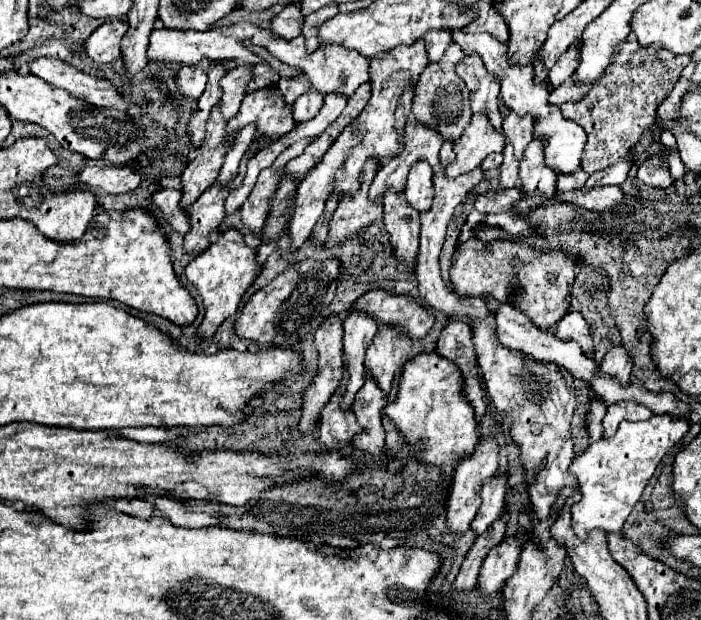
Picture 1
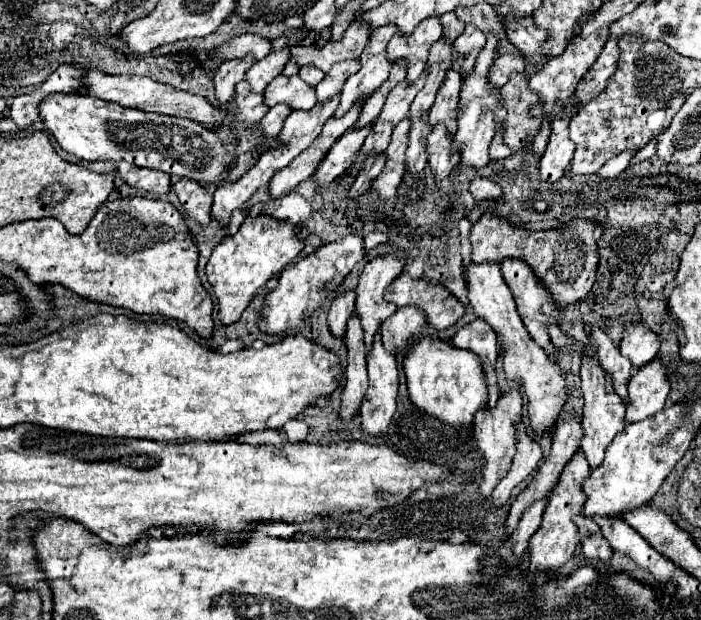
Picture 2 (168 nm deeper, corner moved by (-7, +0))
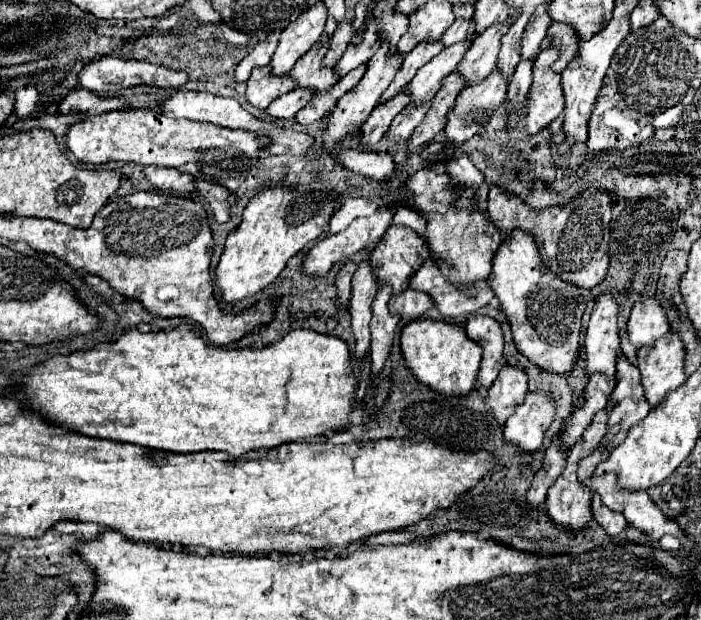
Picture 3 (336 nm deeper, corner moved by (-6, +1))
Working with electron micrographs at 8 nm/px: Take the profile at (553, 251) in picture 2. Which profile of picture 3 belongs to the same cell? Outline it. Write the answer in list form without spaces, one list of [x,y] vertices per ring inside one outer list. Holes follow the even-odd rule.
[[[494,184],[488,194],[488,214],[504,236],[508,236],[516,228],[534,234],[544,264],[562,280],[572,282],[580,288],[594,288],[604,280],[610,262],[608,242],[612,220],[612,196],[606,190],[592,186],[582,190],[566,206],[534,210],[524,204],[518,196]]]

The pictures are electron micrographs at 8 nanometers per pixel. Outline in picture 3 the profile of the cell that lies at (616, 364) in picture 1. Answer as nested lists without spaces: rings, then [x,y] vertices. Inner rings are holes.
[[[644,298],[632,308],[628,320],[628,336],[636,348],[650,346],[668,330],[670,322],[666,318],[666,310],[662,310],[662,304],[656,298]]]

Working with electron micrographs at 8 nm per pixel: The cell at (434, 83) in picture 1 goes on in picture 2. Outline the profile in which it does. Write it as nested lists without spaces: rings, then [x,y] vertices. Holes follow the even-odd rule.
[[[467,25],[465,31],[455,39],[453,43],[453,57],[451,57],[451,63],[457,63],[457,61],[463,61],[461,65],[461,77],[467,79],[469,71],[473,71],[475,67],[475,59],[477,59],[477,53],[481,51],[481,47],[485,45],[485,35],[473,27],[473,25]]]

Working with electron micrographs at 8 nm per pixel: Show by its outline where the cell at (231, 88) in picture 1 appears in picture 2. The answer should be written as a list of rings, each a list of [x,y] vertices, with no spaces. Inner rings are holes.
[[[289,33],[289,35],[283,35],[273,41],[273,51],[265,59],[257,61],[245,73],[245,79],[253,93],[261,93],[289,63],[289,51],[285,49],[285,45],[295,45],[299,41],[301,41],[301,33]]]

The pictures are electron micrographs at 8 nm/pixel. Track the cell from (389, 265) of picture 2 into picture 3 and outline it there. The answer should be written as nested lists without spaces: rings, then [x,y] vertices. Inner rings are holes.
[[[388,226],[384,238],[372,252],[372,264],[378,268],[378,284],[390,284],[394,294],[408,288],[412,274],[424,264],[418,250],[426,240],[408,226]]]

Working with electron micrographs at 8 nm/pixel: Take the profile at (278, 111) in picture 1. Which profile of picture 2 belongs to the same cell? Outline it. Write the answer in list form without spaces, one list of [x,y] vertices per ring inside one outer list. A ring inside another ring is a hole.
[[[299,75],[295,77],[275,77],[263,91],[263,103],[273,107],[277,103],[289,105],[289,109],[311,109],[317,103],[313,87],[301,81]]]

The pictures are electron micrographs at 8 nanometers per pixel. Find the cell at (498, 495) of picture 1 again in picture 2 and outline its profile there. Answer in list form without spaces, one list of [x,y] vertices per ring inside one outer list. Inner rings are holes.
[[[519,423],[517,425],[517,453],[513,457],[513,465],[511,465],[509,473],[499,481],[499,485],[495,487],[495,491],[491,495],[491,501],[495,507],[503,507],[509,501],[511,491],[533,473],[533,469],[537,467],[541,457],[543,457],[541,447],[537,445],[537,441],[533,441],[527,435],[525,425]]]

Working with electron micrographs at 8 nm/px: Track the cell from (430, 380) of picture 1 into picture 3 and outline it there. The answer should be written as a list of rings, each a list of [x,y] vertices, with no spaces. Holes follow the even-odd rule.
[[[418,318],[416,322],[408,322],[404,328],[402,328],[402,334],[400,334],[400,340],[402,340],[402,354],[406,358],[406,364],[408,368],[414,372],[414,376],[430,386],[432,390],[436,390],[438,394],[444,394],[444,396],[466,396],[470,394],[470,390],[476,386],[476,376],[478,376],[478,366],[480,366],[480,360],[482,360],[482,348],[470,340],[466,336],[466,330],[462,326],[456,326],[456,324],[448,324],[448,322],[442,322],[442,320],[430,320],[430,318]]]

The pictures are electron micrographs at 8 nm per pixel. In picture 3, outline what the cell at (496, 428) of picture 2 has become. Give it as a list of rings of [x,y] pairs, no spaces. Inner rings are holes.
[[[506,364],[496,382],[490,386],[488,396],[486,396],[486,404],[490,406],[496,422],[500,426],[504,426],[506,418],[512,416],[514,408],[524,402],[524,396],[528,392],[528,376],[526,372],[518,370],[516,366]]]

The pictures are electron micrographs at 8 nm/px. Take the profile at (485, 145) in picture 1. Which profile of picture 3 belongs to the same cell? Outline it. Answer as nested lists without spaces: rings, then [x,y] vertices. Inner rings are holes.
[[[556,46],[542,50],[534,62],[534,84],[530,88],[530,106],[526,114],[528,134],[536,134],[554,122],[564,110],[564,92],[560,86],[560,74],[550,66],[558,58]]]

